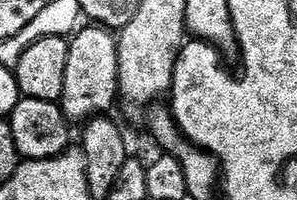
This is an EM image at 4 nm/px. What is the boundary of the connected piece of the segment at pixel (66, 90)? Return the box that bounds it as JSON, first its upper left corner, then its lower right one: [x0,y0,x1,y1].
[59,24,119,124]

